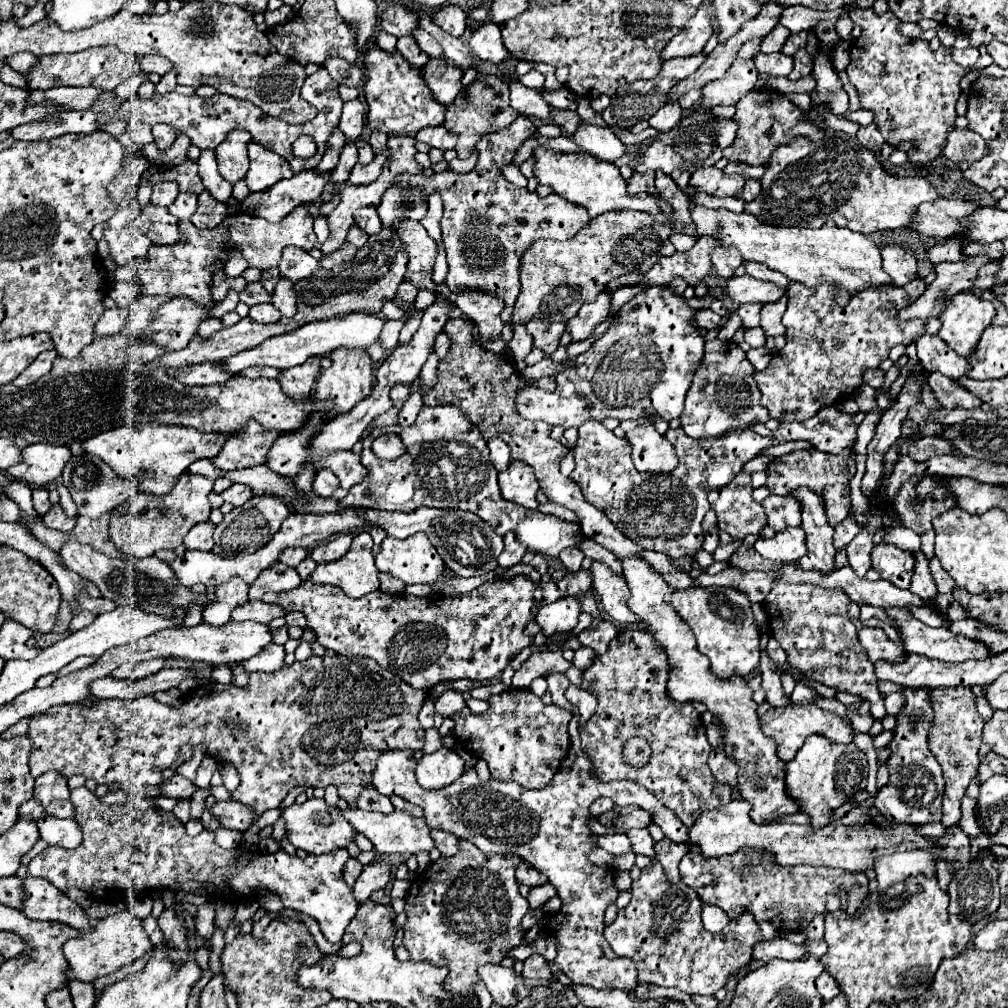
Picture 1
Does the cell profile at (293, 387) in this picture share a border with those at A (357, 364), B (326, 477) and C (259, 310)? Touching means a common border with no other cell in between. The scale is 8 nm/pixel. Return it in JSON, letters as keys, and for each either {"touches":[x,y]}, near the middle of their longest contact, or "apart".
{"A":{"touches":[315,382]},"B":"apart","C":"apart"}

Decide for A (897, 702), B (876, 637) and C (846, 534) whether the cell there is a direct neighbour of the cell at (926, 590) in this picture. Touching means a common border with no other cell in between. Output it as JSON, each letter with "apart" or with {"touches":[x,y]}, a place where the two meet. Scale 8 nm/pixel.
{"A":"apart","B":"apart","C":"apart"}

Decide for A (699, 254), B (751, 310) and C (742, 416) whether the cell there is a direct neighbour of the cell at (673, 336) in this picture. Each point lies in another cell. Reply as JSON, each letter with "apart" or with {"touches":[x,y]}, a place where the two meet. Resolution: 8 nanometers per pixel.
{"A":{"touches":[657,286]},"B":"apart","C":{"touches":[692,379]}}

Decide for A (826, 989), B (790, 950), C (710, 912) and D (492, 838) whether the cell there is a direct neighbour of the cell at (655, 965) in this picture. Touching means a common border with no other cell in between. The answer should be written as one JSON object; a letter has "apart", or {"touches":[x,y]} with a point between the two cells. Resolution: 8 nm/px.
{"A":"apart","B":{"touches":[754,947]},"C":{"touches":[705,927]},"D":{"touches":[620,955]}}

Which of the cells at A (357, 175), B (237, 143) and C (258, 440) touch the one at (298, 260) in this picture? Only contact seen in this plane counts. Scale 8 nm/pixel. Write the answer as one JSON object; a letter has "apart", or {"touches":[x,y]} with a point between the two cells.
{"A":"apart","B":"apart","C":"apart"}

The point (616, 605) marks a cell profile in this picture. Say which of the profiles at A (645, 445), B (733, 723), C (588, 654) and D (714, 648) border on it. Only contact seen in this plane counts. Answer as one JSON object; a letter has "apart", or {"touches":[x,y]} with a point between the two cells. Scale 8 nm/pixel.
{"A":"apart","B":{"touches":[629,598]},"C":"apart","D":"apart"}

